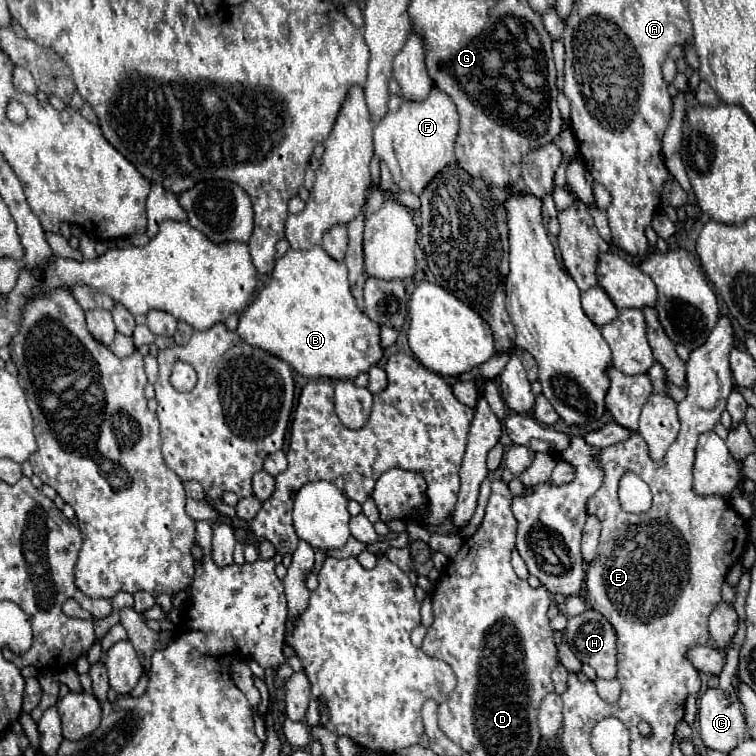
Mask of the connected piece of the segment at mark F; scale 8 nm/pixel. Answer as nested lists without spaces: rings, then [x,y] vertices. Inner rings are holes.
[[[433,84],[425,100],[403,100],[397,112],[389,112],[375,124],[375,154],[389,166],[401,190],[421,194],[437,170],[455,162],[455,138],[459,132],[459,112],[453,100]]]

